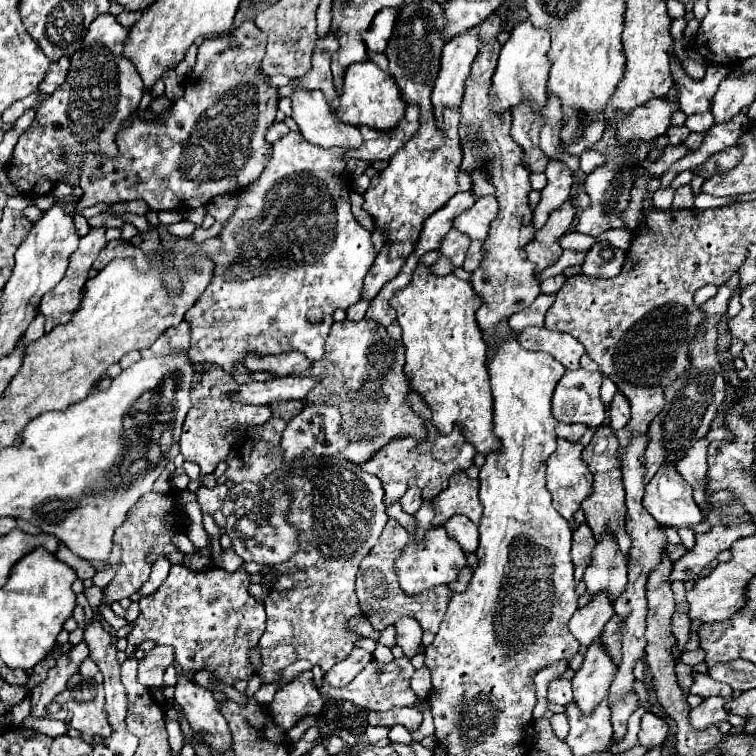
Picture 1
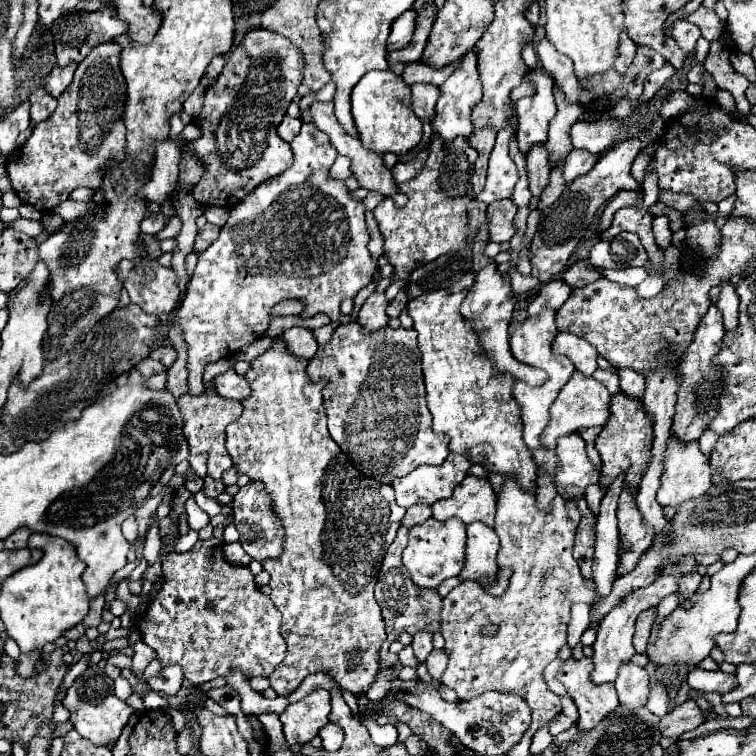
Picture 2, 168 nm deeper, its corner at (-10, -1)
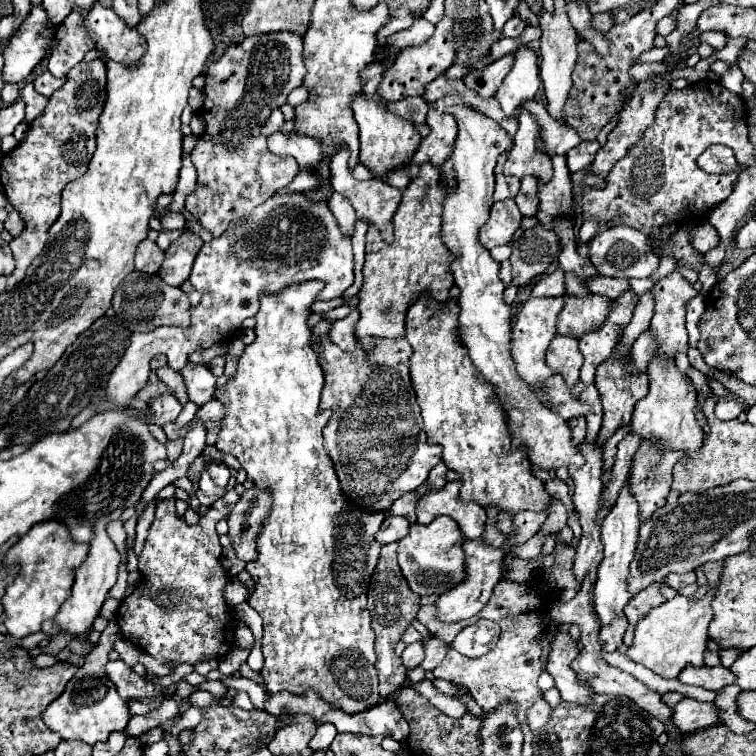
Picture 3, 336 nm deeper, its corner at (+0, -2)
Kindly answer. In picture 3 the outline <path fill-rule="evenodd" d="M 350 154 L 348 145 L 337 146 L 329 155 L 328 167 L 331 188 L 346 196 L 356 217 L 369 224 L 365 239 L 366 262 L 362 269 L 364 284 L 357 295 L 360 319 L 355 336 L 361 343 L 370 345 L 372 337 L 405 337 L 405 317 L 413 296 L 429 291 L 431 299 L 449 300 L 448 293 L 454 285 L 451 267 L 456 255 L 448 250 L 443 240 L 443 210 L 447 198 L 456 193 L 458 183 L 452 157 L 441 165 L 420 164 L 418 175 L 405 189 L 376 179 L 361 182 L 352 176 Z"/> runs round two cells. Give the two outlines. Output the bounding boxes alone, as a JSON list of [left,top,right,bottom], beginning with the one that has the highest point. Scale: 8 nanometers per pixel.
[[329,145,403,243],[355,157,458,345]]

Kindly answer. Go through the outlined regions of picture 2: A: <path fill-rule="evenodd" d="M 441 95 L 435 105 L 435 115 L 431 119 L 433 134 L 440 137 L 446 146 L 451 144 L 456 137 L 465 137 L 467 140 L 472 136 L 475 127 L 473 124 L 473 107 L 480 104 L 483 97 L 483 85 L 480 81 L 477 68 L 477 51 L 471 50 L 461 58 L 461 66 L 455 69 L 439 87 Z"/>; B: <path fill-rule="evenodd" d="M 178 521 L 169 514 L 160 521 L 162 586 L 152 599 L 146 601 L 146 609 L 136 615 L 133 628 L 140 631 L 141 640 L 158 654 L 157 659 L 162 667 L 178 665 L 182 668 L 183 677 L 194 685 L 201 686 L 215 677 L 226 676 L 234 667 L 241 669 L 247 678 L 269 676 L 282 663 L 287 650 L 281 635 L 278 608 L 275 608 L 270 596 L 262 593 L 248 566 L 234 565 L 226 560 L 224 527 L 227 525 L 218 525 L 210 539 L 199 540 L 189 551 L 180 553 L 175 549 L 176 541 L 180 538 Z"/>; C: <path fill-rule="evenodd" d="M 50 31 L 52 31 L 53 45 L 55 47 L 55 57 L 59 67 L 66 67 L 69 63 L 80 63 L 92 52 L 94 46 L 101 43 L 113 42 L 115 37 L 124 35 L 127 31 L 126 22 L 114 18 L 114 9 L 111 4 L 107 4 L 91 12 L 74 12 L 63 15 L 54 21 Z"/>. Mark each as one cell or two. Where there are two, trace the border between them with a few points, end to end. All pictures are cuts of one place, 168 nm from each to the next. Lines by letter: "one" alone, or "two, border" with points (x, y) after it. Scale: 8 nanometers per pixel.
A: one
B: one
C: one

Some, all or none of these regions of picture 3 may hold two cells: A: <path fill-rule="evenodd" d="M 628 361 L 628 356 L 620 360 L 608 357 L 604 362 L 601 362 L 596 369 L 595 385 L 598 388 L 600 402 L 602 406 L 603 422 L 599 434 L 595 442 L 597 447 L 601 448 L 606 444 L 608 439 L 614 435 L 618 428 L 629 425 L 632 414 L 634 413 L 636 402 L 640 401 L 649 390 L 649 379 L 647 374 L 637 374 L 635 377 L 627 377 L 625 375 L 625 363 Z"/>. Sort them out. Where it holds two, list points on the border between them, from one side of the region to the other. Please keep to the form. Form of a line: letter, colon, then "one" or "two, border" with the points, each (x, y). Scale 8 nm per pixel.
A: one

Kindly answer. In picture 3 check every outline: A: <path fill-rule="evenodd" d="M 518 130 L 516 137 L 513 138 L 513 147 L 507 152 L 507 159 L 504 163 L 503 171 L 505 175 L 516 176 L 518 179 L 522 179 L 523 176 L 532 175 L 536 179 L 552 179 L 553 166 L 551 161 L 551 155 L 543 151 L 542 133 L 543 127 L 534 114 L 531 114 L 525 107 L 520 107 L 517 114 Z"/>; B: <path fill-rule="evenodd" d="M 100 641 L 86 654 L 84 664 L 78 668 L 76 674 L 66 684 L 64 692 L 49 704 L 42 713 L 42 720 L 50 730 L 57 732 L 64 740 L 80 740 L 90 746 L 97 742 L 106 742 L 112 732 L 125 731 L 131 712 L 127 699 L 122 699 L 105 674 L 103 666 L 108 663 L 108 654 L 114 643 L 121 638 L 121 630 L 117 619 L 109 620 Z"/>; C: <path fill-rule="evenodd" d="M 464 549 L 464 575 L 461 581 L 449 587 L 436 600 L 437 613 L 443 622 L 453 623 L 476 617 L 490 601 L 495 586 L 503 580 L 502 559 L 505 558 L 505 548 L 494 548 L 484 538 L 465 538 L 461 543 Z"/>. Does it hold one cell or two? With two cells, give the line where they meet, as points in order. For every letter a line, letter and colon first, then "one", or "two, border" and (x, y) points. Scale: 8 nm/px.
A: one
B: one
C: one

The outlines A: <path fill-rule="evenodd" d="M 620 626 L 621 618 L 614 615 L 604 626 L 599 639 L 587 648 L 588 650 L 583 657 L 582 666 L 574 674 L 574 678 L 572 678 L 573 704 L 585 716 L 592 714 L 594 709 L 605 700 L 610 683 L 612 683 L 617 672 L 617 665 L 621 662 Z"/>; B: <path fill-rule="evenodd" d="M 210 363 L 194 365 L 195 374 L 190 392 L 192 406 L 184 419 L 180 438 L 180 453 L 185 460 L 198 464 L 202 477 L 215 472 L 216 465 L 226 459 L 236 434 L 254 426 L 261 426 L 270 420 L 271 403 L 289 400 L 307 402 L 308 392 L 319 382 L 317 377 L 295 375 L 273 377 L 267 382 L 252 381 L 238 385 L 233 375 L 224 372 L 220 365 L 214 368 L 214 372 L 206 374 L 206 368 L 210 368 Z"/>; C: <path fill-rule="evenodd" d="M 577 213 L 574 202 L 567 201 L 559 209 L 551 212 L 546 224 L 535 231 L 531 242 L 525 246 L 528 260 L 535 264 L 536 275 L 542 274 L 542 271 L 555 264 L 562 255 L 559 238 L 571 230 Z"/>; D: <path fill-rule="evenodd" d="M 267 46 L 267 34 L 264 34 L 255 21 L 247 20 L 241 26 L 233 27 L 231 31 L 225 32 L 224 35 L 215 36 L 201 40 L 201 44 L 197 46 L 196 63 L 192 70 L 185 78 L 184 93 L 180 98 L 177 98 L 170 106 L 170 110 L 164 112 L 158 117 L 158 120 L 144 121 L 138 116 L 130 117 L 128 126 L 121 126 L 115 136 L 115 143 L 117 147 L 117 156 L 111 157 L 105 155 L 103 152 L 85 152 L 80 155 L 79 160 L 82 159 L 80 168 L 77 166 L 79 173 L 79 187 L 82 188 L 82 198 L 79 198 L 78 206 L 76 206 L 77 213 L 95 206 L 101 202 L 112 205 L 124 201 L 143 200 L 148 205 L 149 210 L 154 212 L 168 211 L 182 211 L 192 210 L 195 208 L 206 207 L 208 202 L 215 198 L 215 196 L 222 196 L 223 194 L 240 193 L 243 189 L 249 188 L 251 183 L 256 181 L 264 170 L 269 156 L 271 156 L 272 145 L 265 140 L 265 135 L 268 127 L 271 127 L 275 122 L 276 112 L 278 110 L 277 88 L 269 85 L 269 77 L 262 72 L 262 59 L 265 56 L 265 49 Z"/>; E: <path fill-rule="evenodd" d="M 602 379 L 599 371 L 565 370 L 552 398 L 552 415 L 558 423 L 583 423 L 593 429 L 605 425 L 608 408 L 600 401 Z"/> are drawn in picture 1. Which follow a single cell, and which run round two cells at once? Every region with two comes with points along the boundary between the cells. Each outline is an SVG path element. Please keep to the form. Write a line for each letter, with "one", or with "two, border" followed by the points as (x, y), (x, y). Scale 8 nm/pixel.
A: two, border (599, 638), (605, 653), (616, 665)
B: two, border (239, 385), (234, 396), (236, 399), (244, 403), (266, 403), (268, 405)
C: one
D: one
E: one

